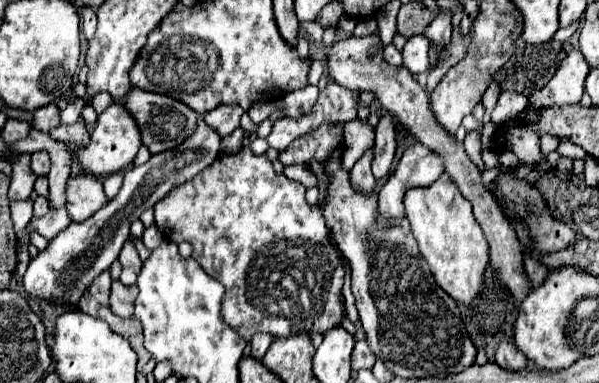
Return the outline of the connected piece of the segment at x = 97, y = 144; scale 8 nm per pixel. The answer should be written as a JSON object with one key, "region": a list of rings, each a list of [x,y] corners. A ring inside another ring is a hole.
{"region":[[[113,103],[98,116],[95,127],[91,129],[91,139],[89,139],[87,147],[79,147],[75,143],[65,143],[65,147],[79,159],[81,167],[89,175],[107,177],[107,175],[117,173],[117,171],[125,169],[127,165],[131,165],[131,161],[135,159],[135,155],[141,147],[141,135],[137,131],[137,123],[133,123],[133,117],[127,115],[125,107],[121,107],[121,103]]]}

